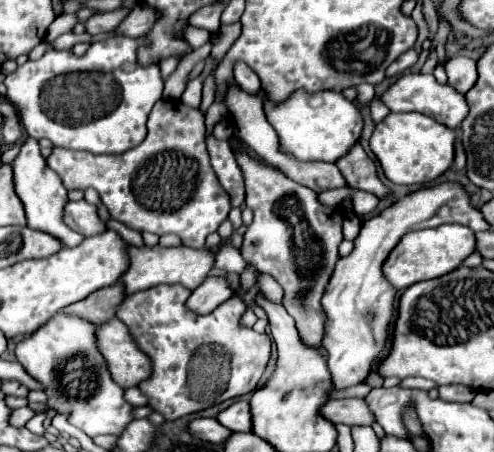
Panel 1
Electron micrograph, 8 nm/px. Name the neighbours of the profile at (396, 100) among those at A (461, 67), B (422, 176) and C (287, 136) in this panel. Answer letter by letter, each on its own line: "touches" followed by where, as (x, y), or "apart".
A: touches (454, 89)
B: touches (426, 115)
C: apart

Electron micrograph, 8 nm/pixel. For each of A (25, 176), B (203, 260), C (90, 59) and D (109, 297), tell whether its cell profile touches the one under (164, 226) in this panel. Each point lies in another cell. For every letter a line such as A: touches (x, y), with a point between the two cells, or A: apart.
A: touches (57, 175)
B: touches (192, 247)
C: touches (114, 153)
D: apart

